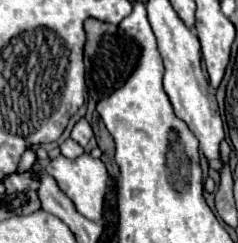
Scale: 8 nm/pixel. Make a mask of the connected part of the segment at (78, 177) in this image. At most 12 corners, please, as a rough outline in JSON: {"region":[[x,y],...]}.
{"region":[[90,153],[58,155],[46,171],[78,213],[102,219],[108,171]]}

